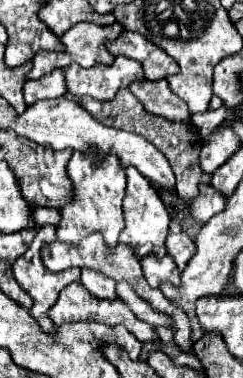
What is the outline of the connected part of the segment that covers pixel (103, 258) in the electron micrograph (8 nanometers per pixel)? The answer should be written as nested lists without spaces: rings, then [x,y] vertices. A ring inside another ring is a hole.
[[[94,233],[94,235],[86,237],[86,241],[82,241],[80,245],[66,245],[66,243],[60,243],[60,241],[54,241],[54,243],[50,243],[50,245],[44,245],[42,261],[44,261],[44,265],[46,265],[50,271],[54,271],[54,273],[66,271],[66,269],[70,269],[70,267],[80,267],[80,269],[98,271],[98,273],[102,273],[102,275],[106,275],[106,277],[112,277],[114,281],[128,281],[128,283],[132,285],[132,289],[136,291],[138,297],[142,297],[146,303],[150,303],[152,309],[168,315],[168,317],[174,321],[170,329],[174,331],[174,341],[176,341],[176,345],[178,345],[182,351],[194,355],[194,349],[192,349],[192,329],[190,329],[190,323],[188,323],[186,313],[182,313],[182,311],[178,311],[174,305],[170,305],[170,301],[162,295],[160,289],[152,289],[152,287],[146,283],[144,273],[142,273],[142,265],[140,265],[140,261],[134,257],[134,251],[132,251],[128,245],[118,243],[114,249],[106,249],[106,243],[102,241],[102,237],[98,237],[98,233]]]

